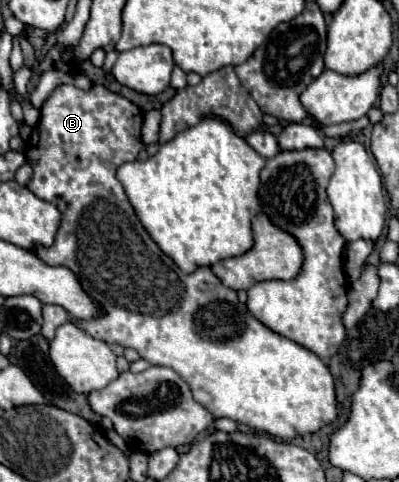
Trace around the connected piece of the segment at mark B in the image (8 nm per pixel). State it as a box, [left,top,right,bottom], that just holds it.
[25,84,337,440]

